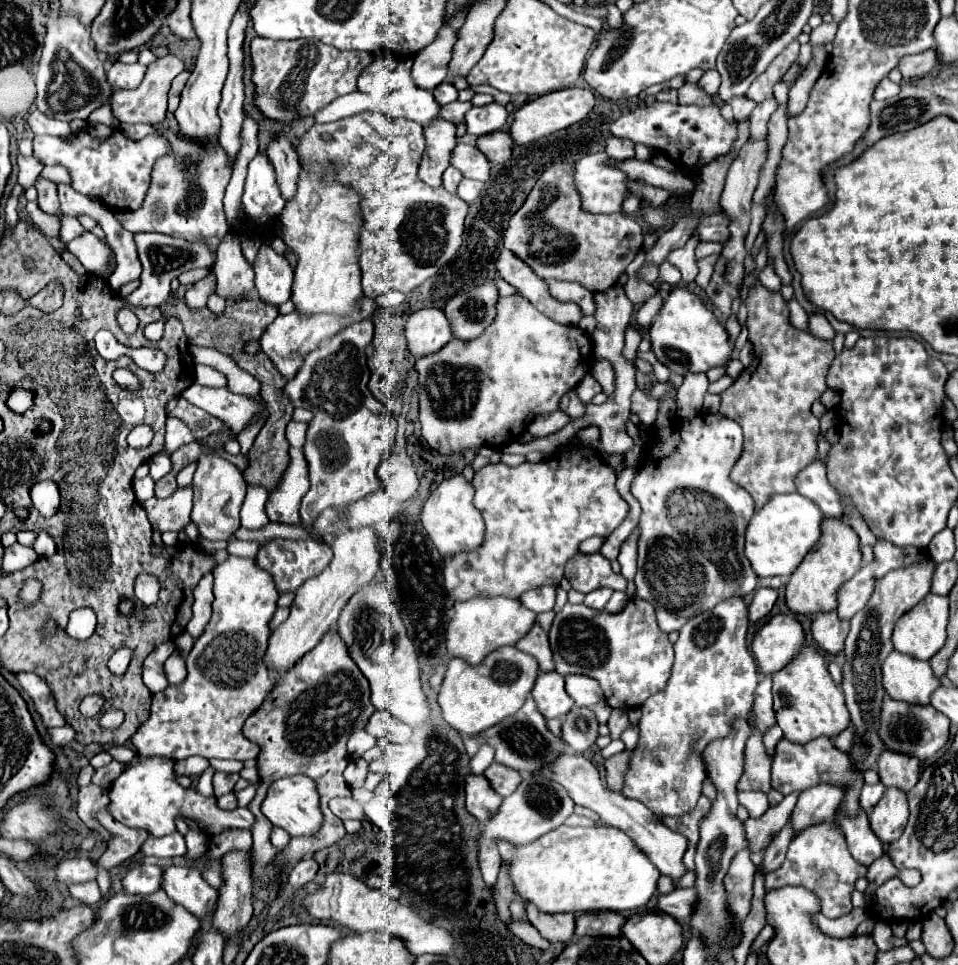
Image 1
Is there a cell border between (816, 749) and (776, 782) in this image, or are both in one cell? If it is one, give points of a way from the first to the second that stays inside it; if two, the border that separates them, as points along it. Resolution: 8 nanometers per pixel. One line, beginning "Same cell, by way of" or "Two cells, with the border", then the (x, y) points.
Same cell, by way of (798, 773), (775, 776)

